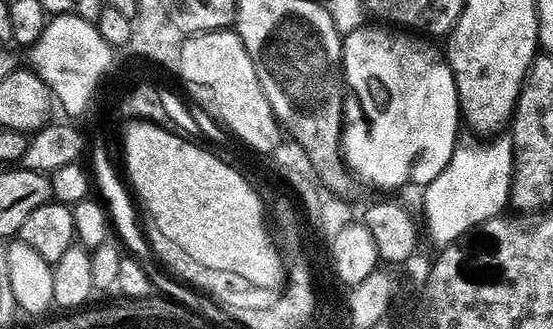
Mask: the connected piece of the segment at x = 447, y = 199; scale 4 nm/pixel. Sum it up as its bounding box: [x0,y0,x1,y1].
[424,138,514,249]

